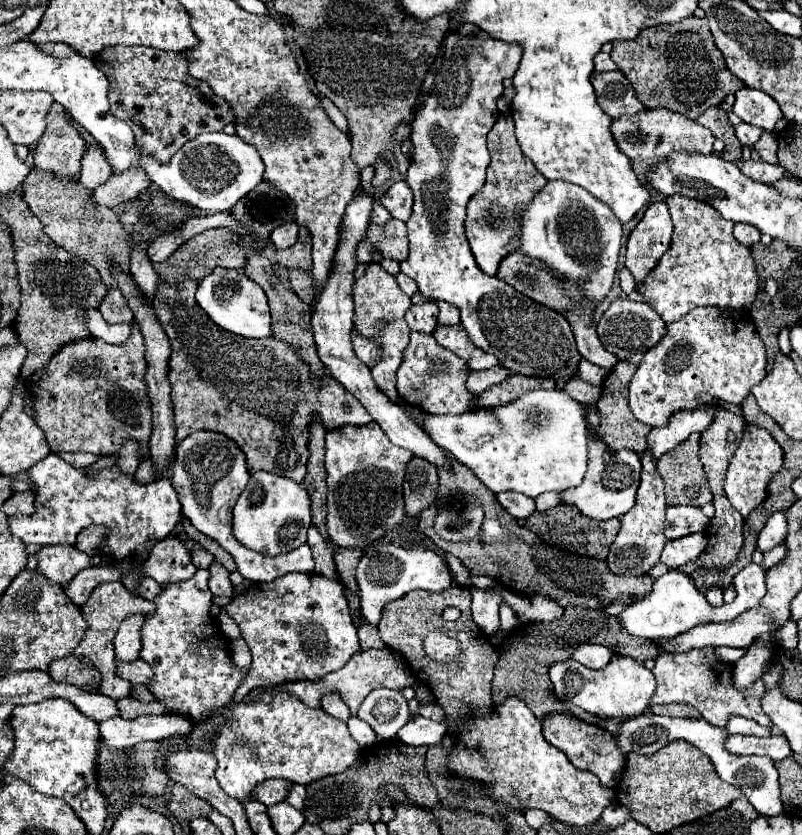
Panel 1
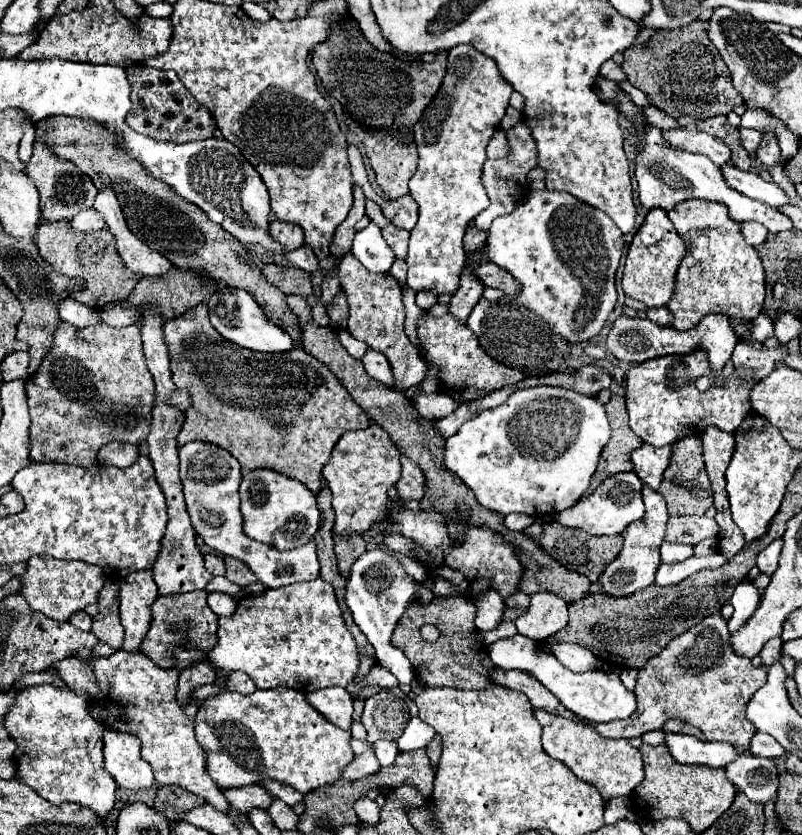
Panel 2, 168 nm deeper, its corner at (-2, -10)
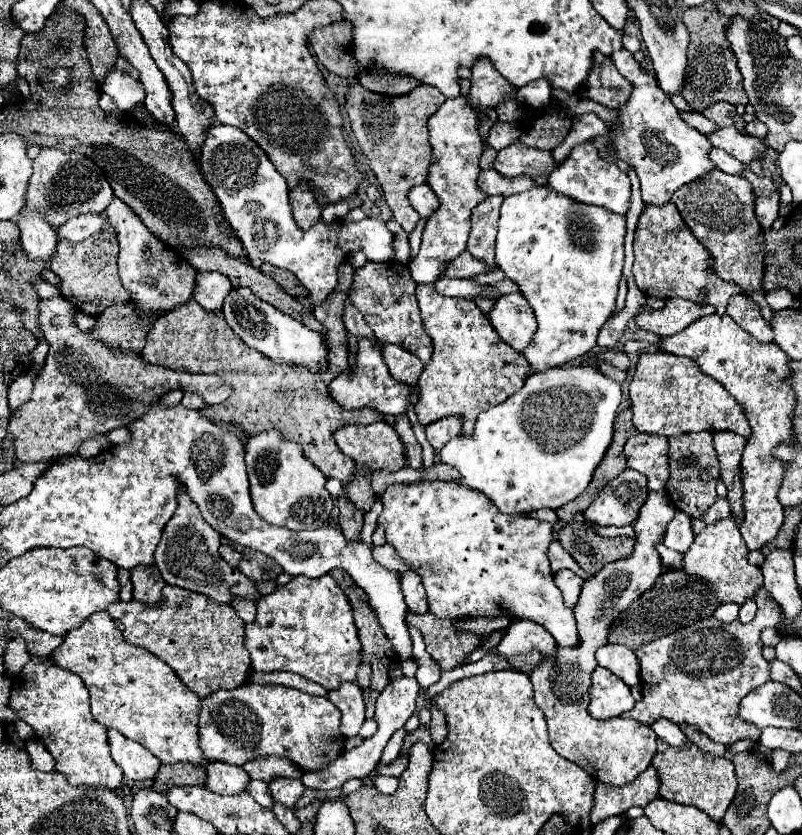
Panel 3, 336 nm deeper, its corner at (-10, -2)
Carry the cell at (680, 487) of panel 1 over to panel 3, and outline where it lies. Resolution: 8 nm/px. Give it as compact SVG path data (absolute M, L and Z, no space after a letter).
M685 433L669 439L669 471L671 477L667 481L667 495L671 497L673 505L691 515L699 517L711 503L715 503L717 481L719 481L719 461L713 449L713 433Z

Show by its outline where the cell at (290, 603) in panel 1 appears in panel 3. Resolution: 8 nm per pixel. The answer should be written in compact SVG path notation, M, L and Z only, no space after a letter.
M323 575L319 579L309 577L293 577L287 585L277 587L271 595L263 595L255 601L257 615L255 621L245 623L245 649L251 655L253 671L291 671L305 679L311 679L323 685L327 691L339 687L345 681L355 683L357 669L361 665L361 641L357 637L357 627L353 623L351 605L335 583L331 575Z

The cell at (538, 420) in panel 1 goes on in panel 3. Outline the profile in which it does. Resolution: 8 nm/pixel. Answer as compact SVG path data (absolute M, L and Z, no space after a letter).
M553 367L553 369L547 369L543 373L533 373L527 377L525 385L513 393L511 397L507 397L503 403L499 405L493 405L489 407L487 411L479 413L477 421L475 421L475 429L471 435L457 435L453 437L441 451L439 451L439 459L443 459L443 463L455 467L459 473L461 473L461 479L459 483L467 485L469 489L475 489L475 491L481 491L483 495L487 495L499 511L503 513L509 513L509 515L517 515L517 513L531 513L531 511L537 511L541 507L549 507L549 509L559 509L561 505L573 501L575 497L579 497L587 485L591 483L593 479L593 471L597 469L597 465L601 463L607 447L611 445L611 439L613 439L613 419L617 415L617 409L619 409L619 403L621 403L621 385L615 383L613 379L605 377L599 369L593 369L593 367L569 367L569 369L563 369L563 367Z

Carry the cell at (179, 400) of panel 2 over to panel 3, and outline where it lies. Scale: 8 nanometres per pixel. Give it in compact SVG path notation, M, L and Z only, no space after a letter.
M65 297L43 299L39 305L39 323L49 343L45 367L35 379L31 401L15 411L9 423L9 435L21 463L49 461L57 455L77 455L83 441L107 435L117 427L129 427L143 417L153 401L169 391L197 393L207 405L223 403L231 387L217 375L193 375L171 371L147 363L141 353L127 353L107 347L91 331L81 331L75 323L77 309Z

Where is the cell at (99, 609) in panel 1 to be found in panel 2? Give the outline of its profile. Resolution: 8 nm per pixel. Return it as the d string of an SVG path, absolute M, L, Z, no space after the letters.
M107 581L99 593L99 613L93 617L93 633L101 643L121 649L123 625L119 621L119 583Z

